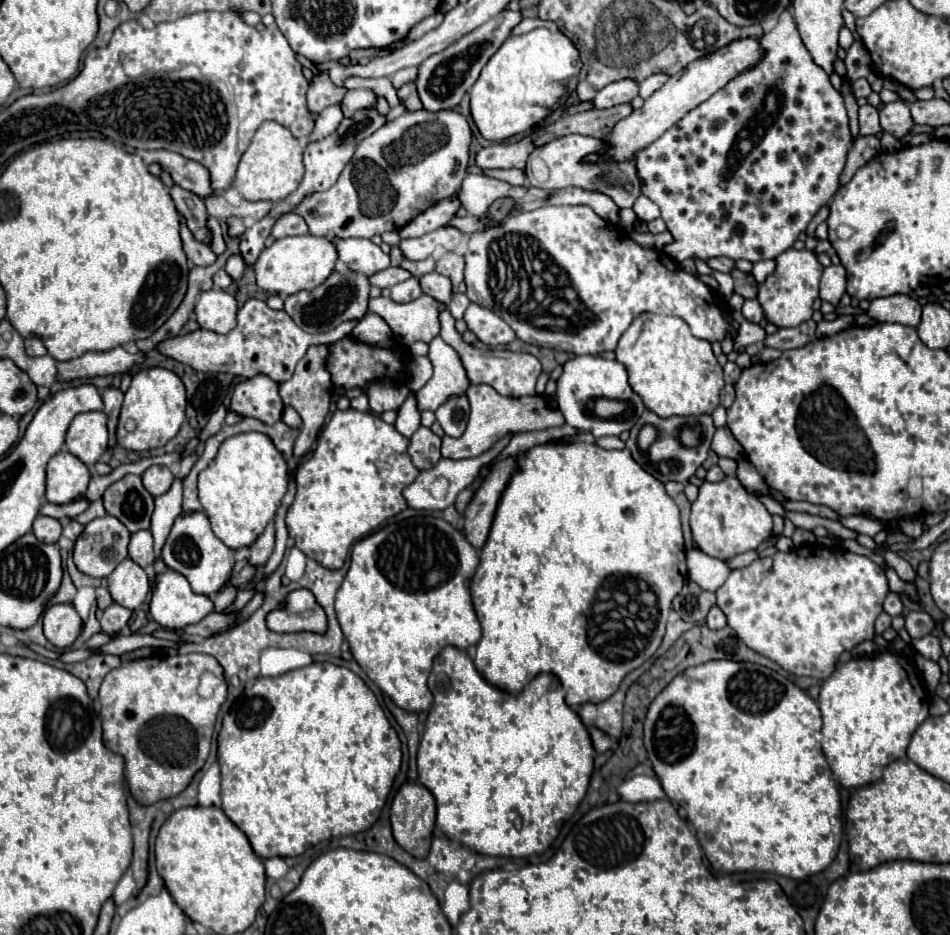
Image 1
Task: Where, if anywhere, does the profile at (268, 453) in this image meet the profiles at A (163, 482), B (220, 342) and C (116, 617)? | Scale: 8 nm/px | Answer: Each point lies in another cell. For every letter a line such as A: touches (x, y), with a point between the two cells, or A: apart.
A: apart
B: apart
C: apart

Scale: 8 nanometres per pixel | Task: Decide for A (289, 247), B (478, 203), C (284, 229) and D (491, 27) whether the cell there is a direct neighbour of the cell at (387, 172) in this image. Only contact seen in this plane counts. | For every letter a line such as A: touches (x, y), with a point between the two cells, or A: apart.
A: touches (319, 235)
B: touches (461, 181)
C: touches (302, 218)
D: touches (436, 110)

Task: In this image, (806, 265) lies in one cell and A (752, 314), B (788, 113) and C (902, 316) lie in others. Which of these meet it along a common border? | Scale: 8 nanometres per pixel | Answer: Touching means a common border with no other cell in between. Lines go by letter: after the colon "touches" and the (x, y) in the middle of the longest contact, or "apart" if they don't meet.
A: touches (760, 305)
B: touches (783, 251)
C: apart

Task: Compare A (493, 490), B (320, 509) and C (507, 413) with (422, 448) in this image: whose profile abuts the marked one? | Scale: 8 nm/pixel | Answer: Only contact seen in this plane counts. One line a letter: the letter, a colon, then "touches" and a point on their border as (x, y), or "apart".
A: apart
B: touches (410, 456)
C: touches (440, 448)

